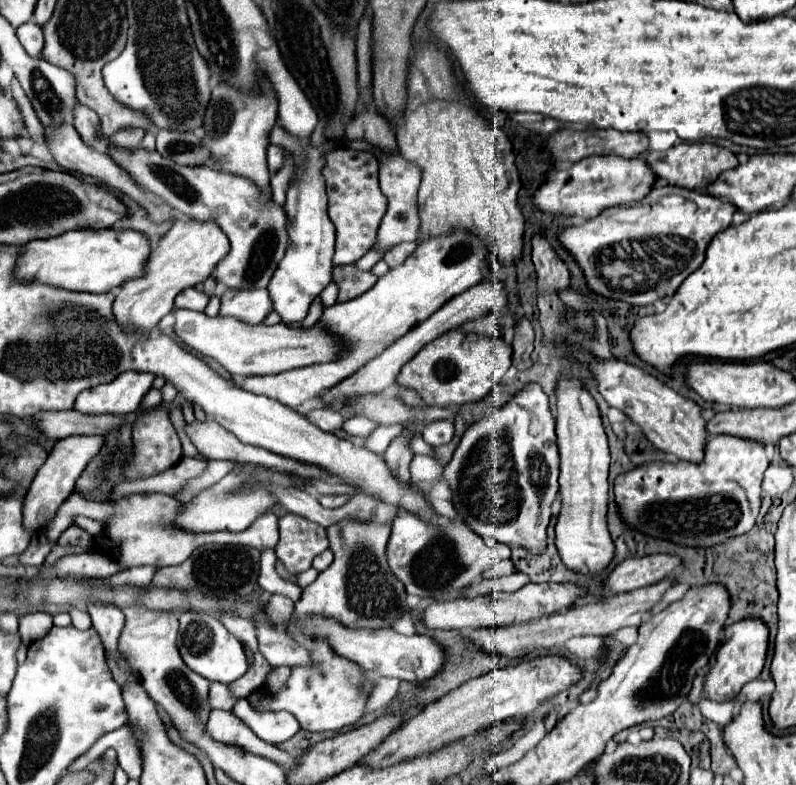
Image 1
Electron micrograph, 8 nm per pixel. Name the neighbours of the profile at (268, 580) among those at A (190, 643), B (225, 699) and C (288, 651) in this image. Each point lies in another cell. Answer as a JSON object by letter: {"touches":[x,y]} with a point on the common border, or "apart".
{"A":"apart","B":"apart","C":"apart"}

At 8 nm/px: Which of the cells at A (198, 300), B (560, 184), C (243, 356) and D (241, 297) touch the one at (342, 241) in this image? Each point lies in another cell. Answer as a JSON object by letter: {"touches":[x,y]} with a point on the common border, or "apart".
{"A":"apart","B":"apart","C":"apart","D":"apart"}

